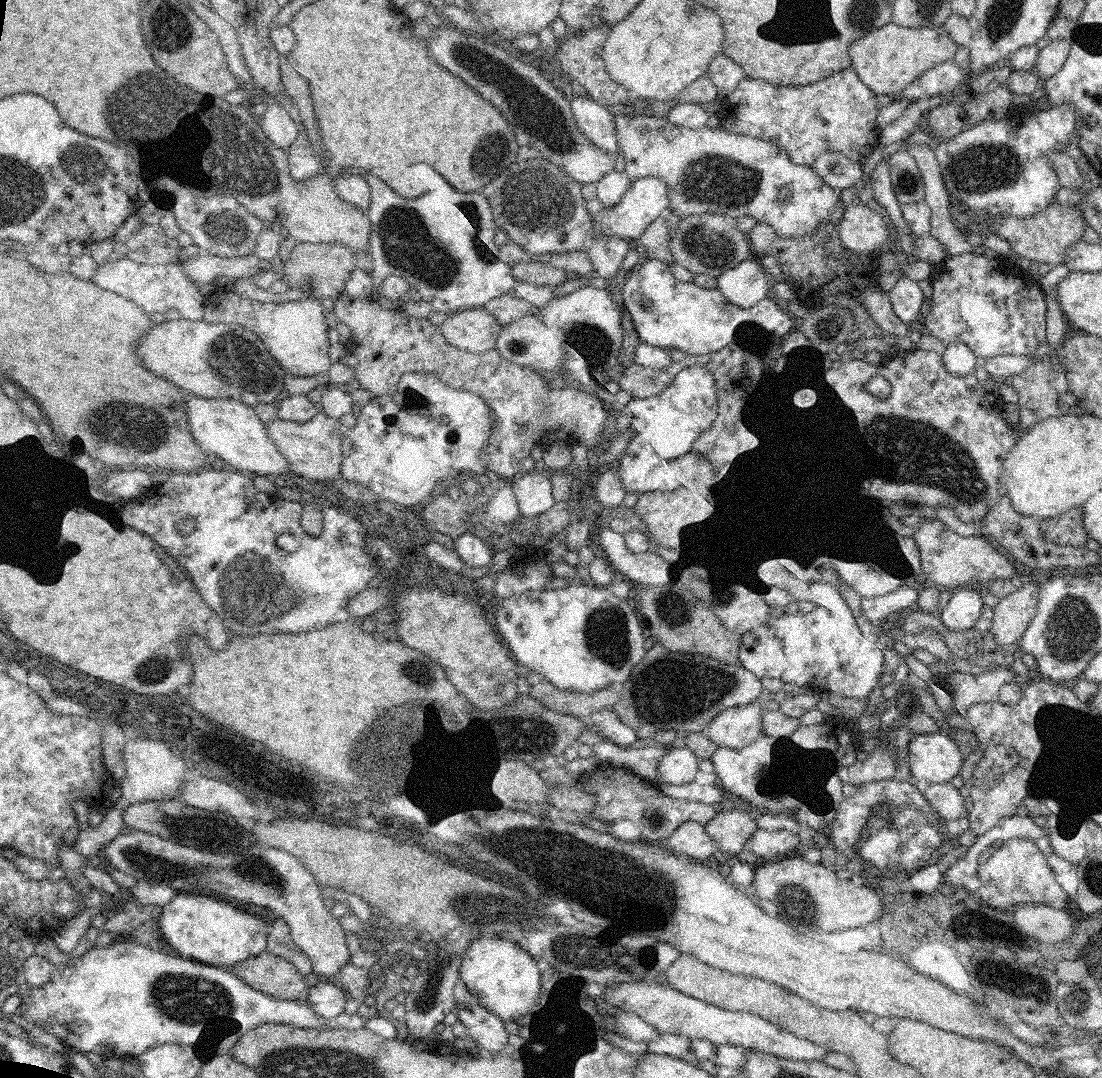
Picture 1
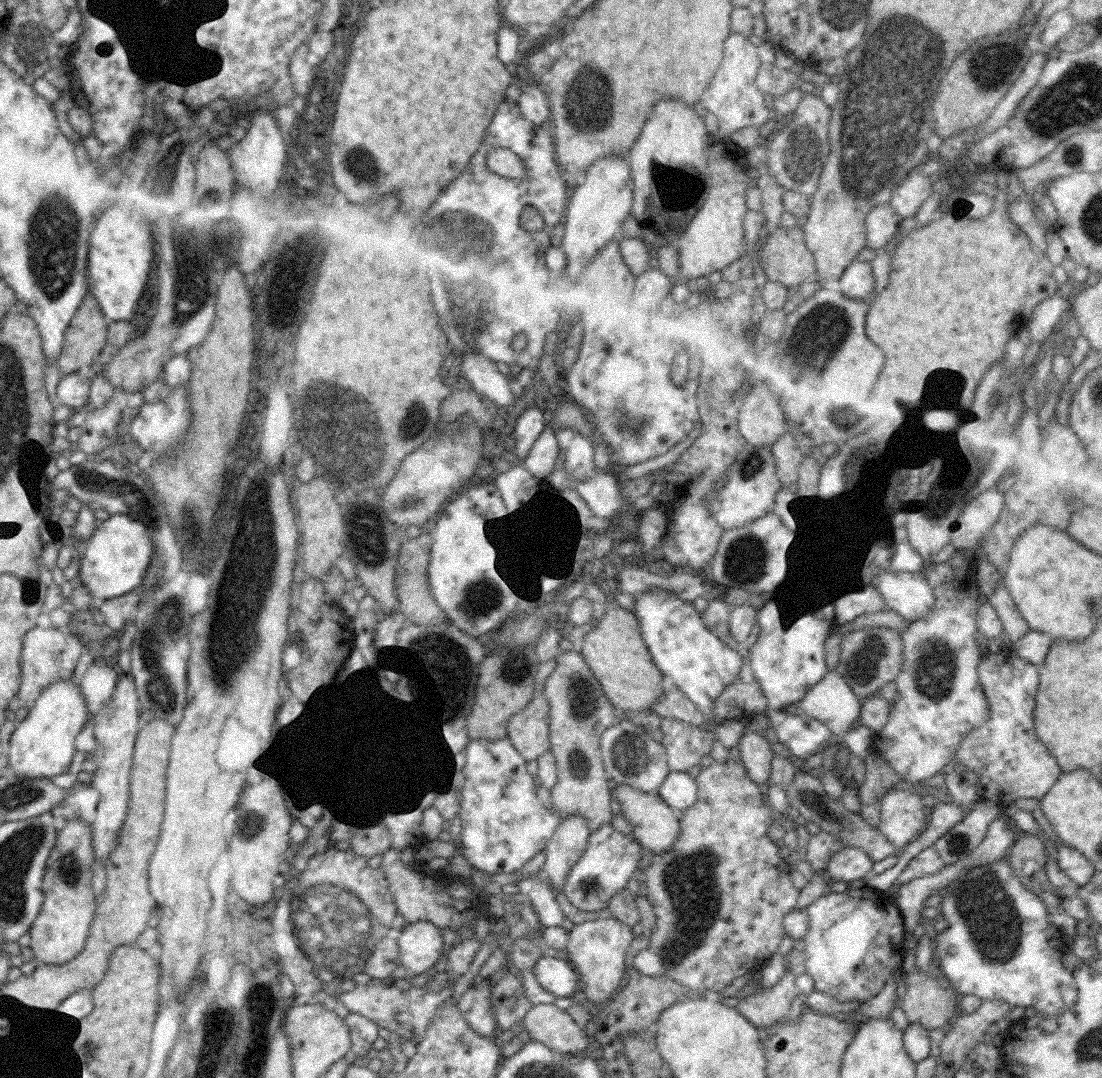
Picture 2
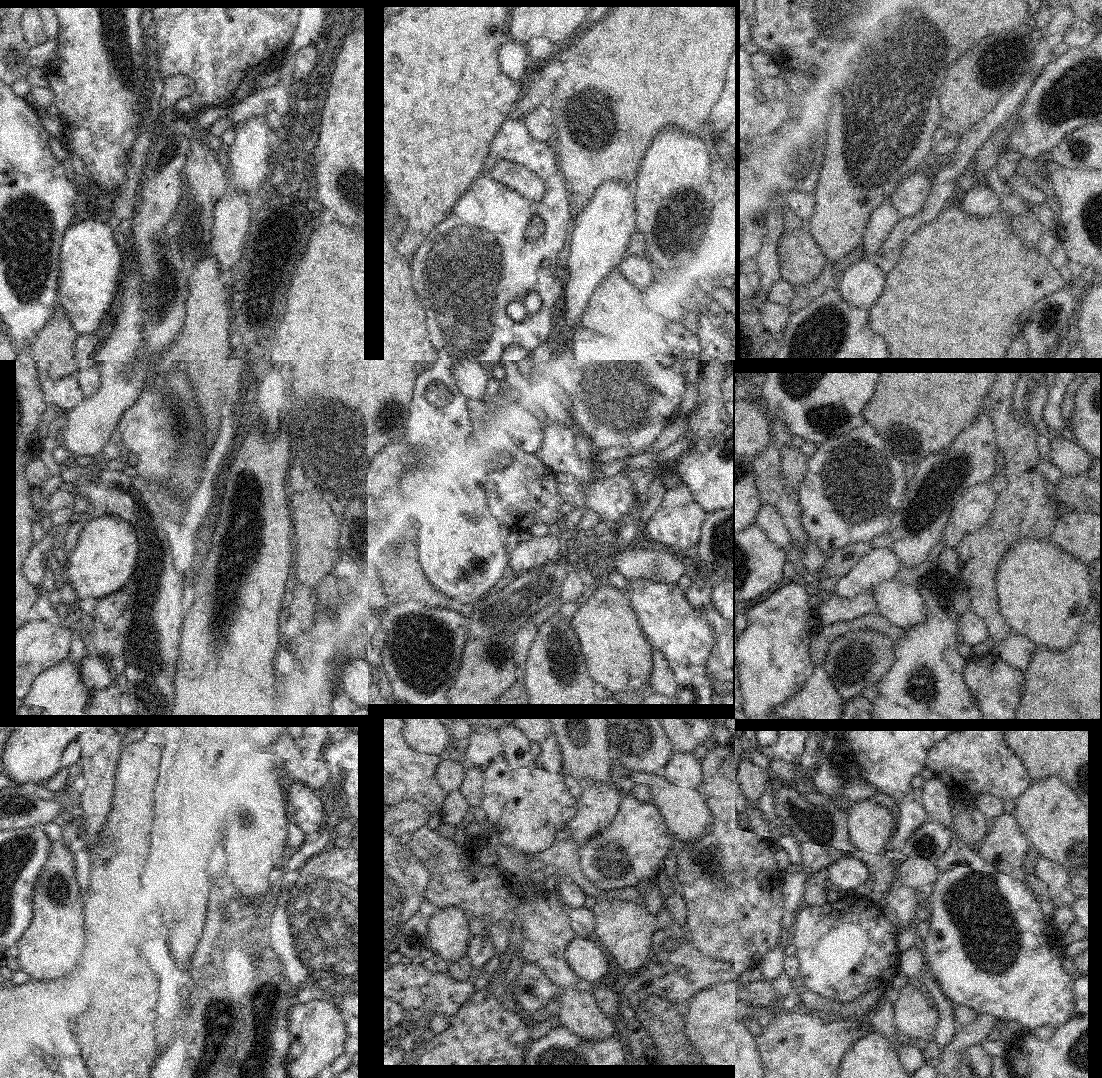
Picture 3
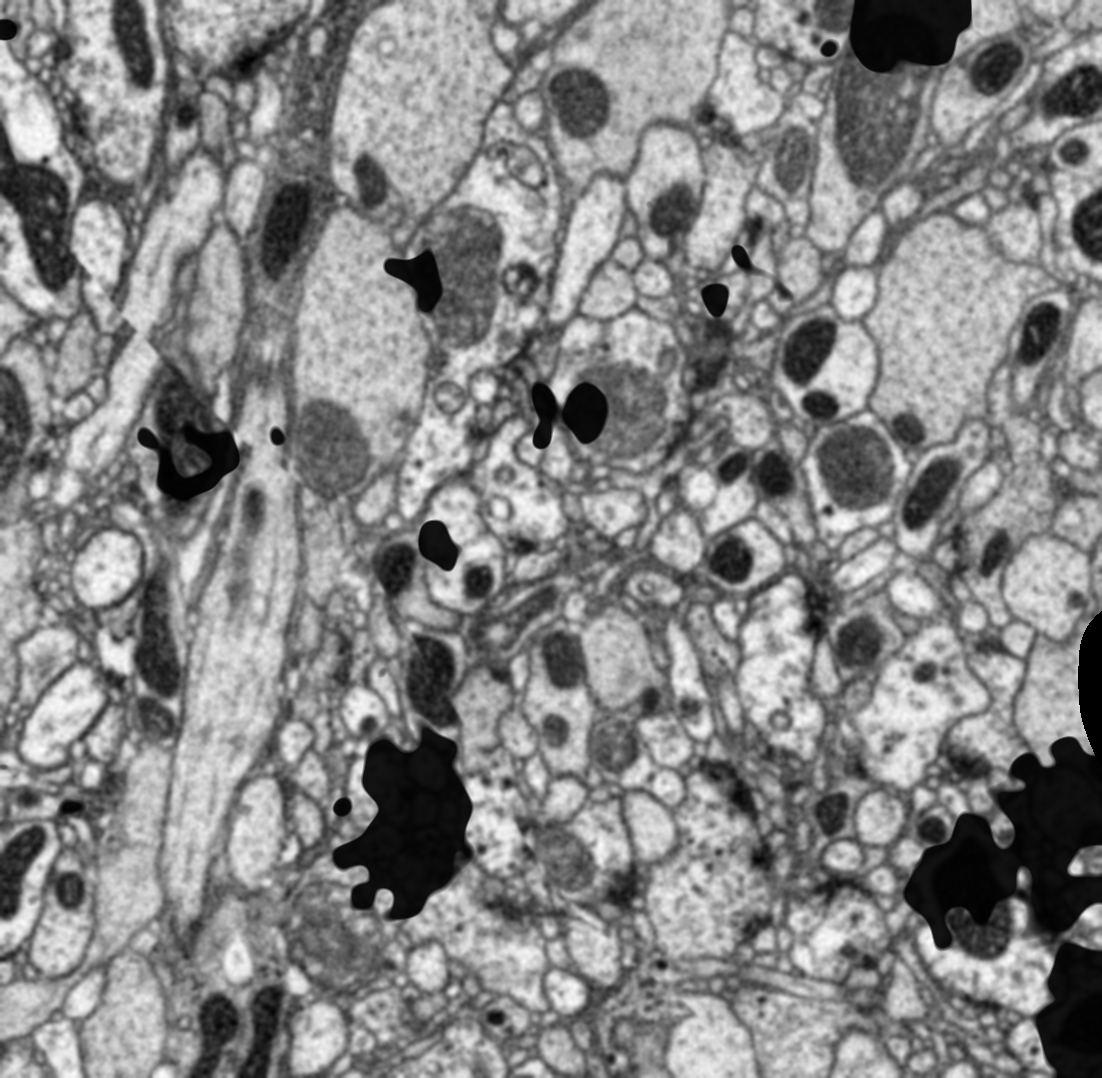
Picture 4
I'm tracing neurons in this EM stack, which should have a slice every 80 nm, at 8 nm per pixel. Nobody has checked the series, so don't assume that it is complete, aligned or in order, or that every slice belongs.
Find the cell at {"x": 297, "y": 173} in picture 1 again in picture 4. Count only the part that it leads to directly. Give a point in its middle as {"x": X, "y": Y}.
{"x": 865, "y": 247}

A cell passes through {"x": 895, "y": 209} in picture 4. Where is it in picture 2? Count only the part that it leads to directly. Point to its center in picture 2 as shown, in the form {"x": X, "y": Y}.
{"x": 906, "y": 198}

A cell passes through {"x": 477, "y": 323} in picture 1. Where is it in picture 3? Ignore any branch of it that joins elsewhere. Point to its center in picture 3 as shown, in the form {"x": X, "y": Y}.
{"x": 747, "y": 431}

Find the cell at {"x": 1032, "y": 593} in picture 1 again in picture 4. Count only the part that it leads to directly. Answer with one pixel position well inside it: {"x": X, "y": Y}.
{"x": 556, "y": 1047}

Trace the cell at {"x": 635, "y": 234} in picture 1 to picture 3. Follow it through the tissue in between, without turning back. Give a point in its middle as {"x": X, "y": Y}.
{"x": 902, "y": 604}

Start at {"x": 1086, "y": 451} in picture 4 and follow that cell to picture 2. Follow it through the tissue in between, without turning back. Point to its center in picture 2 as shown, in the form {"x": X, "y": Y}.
{"x": 1060, "y": 444}

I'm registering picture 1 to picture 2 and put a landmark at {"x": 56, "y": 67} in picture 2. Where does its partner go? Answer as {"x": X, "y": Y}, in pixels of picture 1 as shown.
{"x": 16, "y": 950}

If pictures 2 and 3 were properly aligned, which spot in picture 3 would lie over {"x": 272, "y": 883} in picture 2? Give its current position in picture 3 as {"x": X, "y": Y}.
{"x": 272, "y": 885}

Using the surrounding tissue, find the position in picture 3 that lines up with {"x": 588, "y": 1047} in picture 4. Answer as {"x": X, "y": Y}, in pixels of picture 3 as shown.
{"x": 613, "y": 1020}

